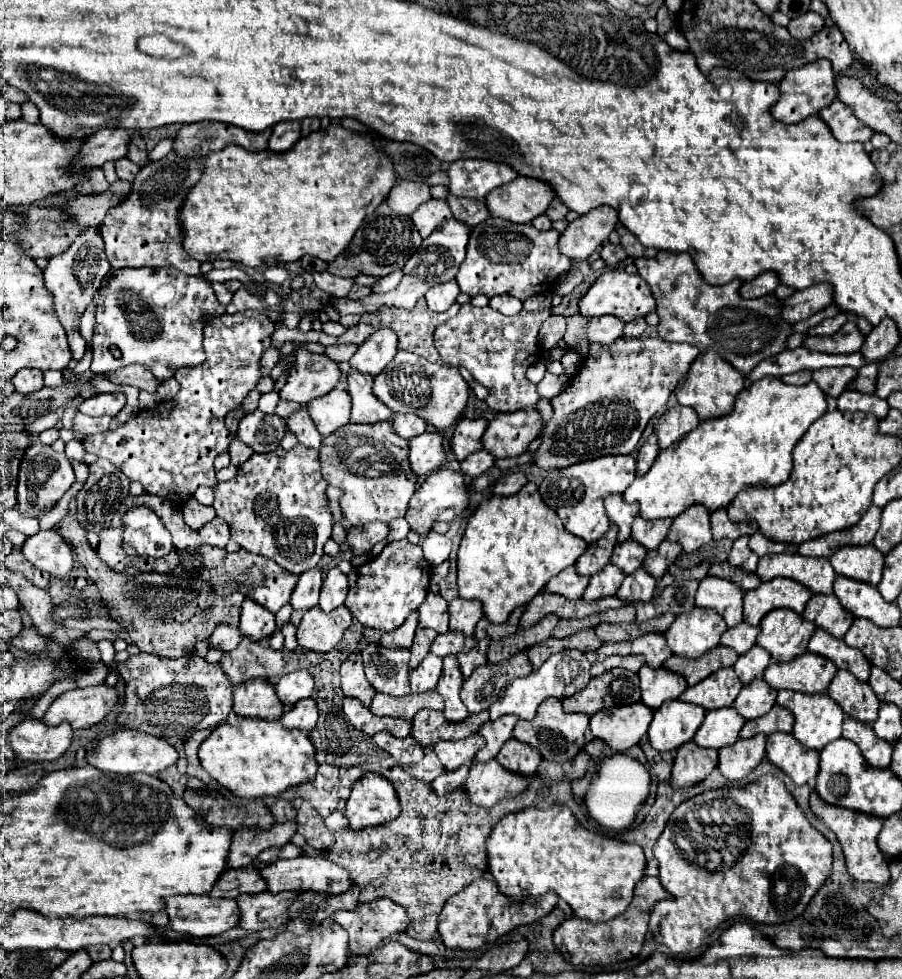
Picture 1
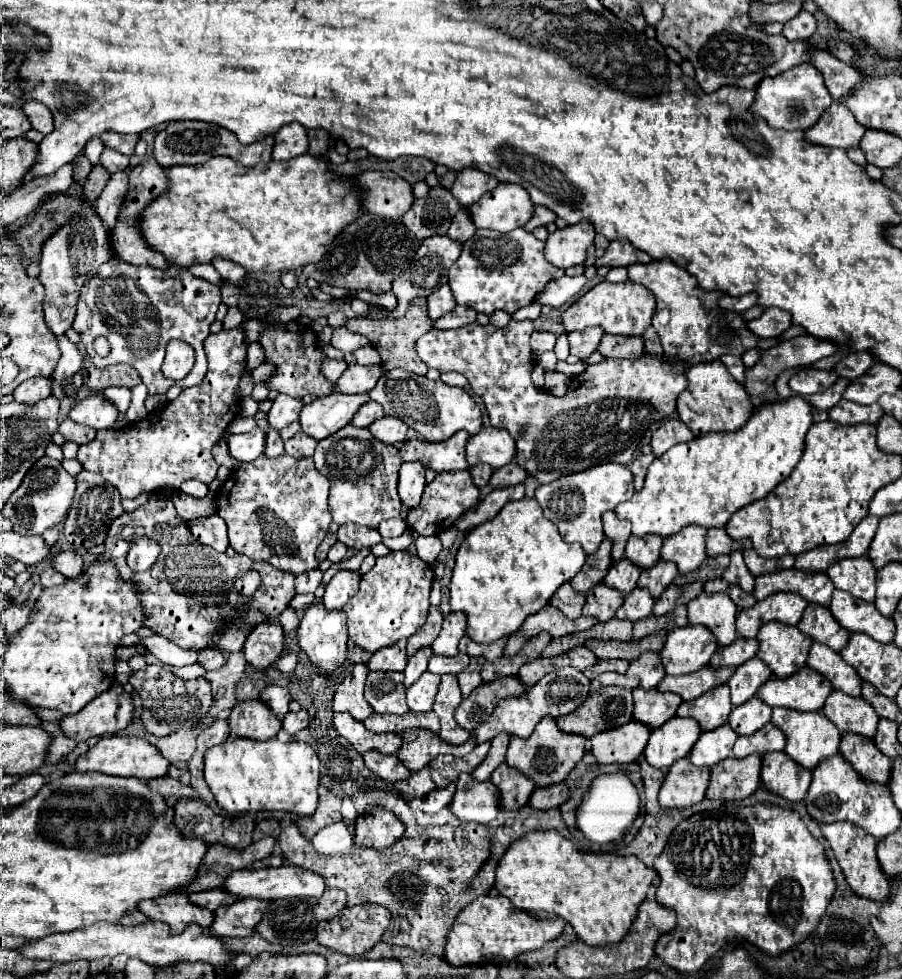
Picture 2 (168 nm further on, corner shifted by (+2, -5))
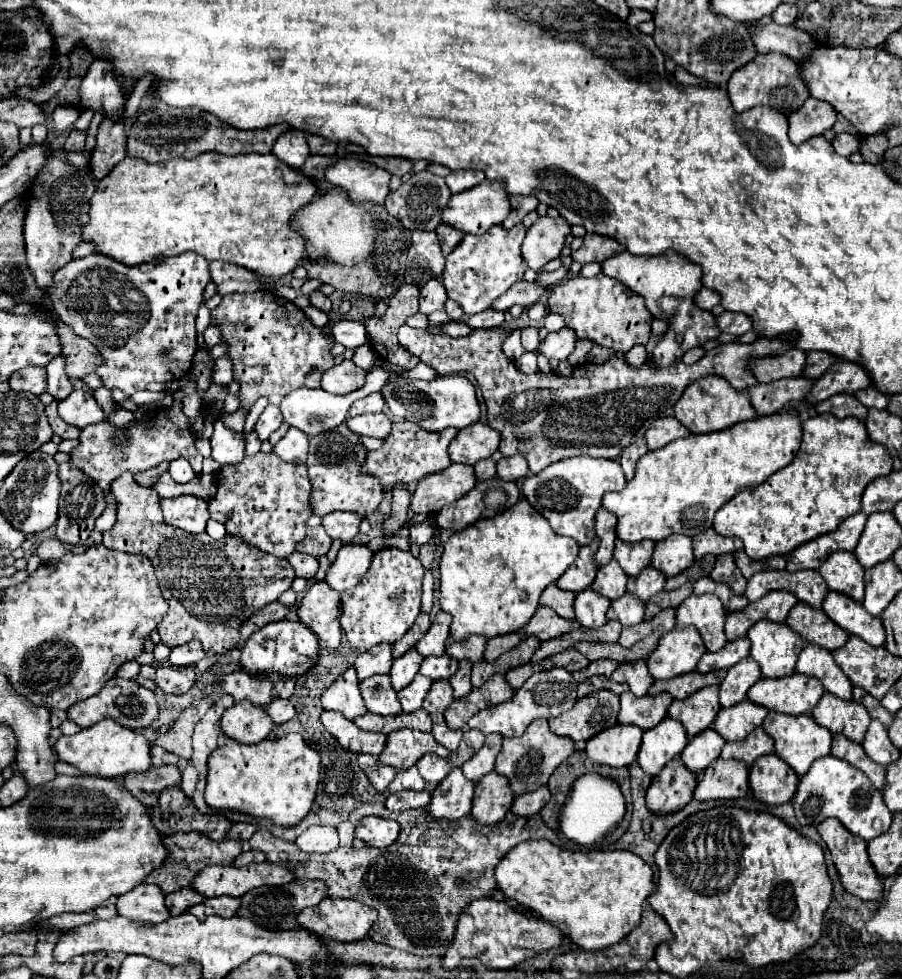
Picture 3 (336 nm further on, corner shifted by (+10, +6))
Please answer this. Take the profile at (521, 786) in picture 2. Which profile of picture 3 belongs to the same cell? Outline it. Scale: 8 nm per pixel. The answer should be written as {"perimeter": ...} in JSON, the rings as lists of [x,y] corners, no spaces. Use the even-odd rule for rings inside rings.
{"perimeter":[[[491,771],[475,785],[471,817],[479,825],[497,825],[511,809],[511,803],[513,797],[511,789],[507,789],[507,781],[503,781],[503,777],[497,777],[497,773]]]}

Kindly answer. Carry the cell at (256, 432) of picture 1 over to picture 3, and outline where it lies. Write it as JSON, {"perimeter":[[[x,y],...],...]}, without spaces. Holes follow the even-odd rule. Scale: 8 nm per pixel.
{"perimeter":[[[215,419],[213,425],[215,425],[215,433],[211,437],[211,447],[213,447],[211,457],[221,467],[239,465],[243,461],[243,457],[245,457],[243,455],[243,451],[245,451],[245,437],[243,437],[243,433],[235,433],[235,431],[227,429],[221,419]]]}

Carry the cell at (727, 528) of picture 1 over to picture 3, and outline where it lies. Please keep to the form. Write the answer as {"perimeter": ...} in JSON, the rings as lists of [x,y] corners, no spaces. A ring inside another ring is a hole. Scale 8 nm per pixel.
{"perimeter":[[[707,529],[693,537],[693,555],[695,559],[701,559],[703,555],[723,555],[723,553],[735,553],[735,541],[731,537],[721,537],[715,533],[715,529]]]}

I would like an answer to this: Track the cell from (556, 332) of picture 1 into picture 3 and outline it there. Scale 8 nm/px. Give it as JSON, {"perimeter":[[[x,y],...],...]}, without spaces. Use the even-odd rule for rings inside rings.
{"perimeter":[[[535,327],[521,329],[521,343],[523,343],[523,349],[525,349],[525,351],[535,351],[535,349],[539,347],[537,329],[535,329]]]}

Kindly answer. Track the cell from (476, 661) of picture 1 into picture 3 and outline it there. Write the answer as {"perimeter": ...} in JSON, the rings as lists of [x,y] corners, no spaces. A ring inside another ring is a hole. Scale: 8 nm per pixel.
{"perimeter":[[[459,661],[459,669],[457,669],[457,673],[451,677],[451,687],[453,687],[453,695],[455,695],[455,699],[463,699],[467,693],[471,693],[471,681],[469,681],[469,677],[471,677],[471,667],[473,667],[473,663],[471,661]]]}

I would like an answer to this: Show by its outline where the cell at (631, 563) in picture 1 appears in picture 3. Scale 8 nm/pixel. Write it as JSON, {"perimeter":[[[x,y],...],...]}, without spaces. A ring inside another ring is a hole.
{"perimeter":[[[613,559],[607,567],[601,567],[597,571],[597,577],[591,589],[607,597],[609,601],[615,601],[625,595],[625,585],[627,585],[627,575],[623,573],[623,569],[619,569],[619,565],[615,565],[615,559]]]}

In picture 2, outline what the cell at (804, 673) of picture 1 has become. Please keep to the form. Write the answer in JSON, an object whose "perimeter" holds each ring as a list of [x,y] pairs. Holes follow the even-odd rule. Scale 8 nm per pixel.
{"perimeter":[[[803,666],[799,672],[795,672],[795,676],[787,676],[783,680],[771,676],[757,694],[769,706],[785,706],[811,712],[823,708],[831,690],[833,686],[825,676],[809,666]]]}

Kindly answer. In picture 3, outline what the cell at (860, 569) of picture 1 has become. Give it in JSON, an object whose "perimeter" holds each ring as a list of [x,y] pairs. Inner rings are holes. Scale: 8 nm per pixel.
{"perimeter":[[[831,553],[827,561],[819,567],[821,577],[825,579],[831,591],[851,597],[855,603],[863,601],[863,573],[853,553]]]}

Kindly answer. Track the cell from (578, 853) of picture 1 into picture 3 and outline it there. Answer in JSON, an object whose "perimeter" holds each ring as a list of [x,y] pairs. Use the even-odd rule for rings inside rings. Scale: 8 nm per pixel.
{"perimeter":[[[533,839],[517,845],[495,869],[497,885],[507,899],[515,899],[519,905],[531,909],[539,919],[555,925],[563,935],[569,935],[579,949],[599,951],[619,943],[641,921],[645,901],[655,893],[653,871],[645,861],[639,861],[629,851],[565,851],[549,843],[547,839]]]}

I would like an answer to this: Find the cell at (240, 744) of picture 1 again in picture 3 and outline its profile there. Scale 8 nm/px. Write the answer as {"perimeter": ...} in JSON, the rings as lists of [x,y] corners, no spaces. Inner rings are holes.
{"perimeter":[[[299,733],[281,739],[265,739],[255,745],[239,745],[229,737],[209,757],[205,803],[211,809],[239,811],[251,817],[269,819],[277,827],[295,827],[303,821],[315,801],[321,779],[321,757],[307,747]]]}

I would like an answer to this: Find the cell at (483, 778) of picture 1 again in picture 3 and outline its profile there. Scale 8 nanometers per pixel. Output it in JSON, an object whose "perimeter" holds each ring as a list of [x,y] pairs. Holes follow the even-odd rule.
{"perimeter":[[[453,769],[433,791],[431,803],[427,807],[433,819],[447,819],[457,821],[471,813],[471,799],[473,799],[473,783],[467,781],[461,769]]]}

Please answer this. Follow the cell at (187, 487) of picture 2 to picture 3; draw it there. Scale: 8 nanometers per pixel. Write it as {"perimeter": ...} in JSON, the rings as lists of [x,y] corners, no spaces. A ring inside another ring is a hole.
{"perimeter":[[[175,459],[175,461],[171,461],[171,463],[169,463],[169,473],[171,473],[171,477],[173,477],[175,481],[179,481],[179,483],[191,481],[191,479],[195,477],[191,465],[189,465],[185,459]]]}

